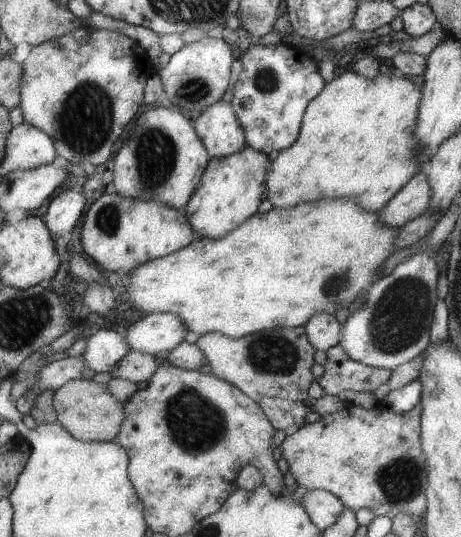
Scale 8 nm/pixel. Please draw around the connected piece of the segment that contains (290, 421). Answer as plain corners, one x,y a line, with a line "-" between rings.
264,397
259,405
281,433
289,432
301,425
305,413
310,411
310,406
306,403
290,402
281,398

